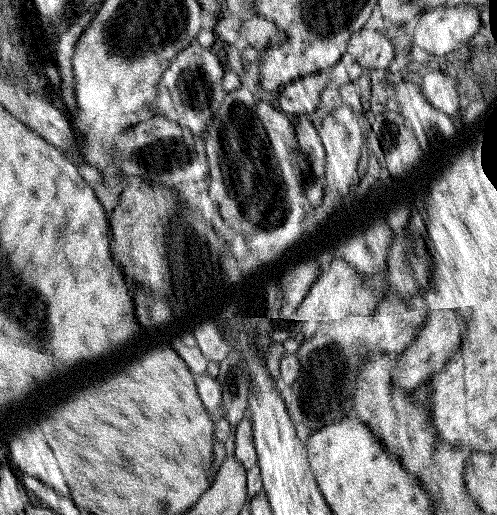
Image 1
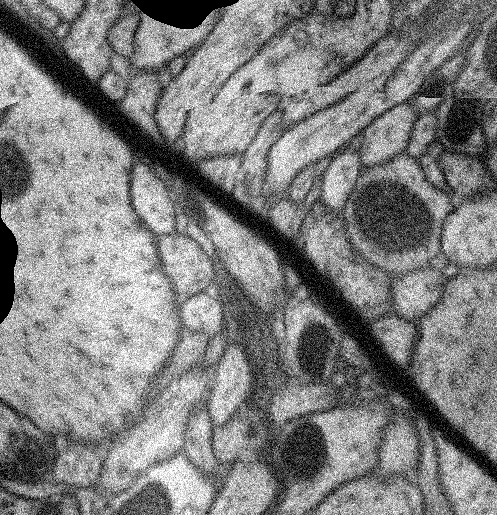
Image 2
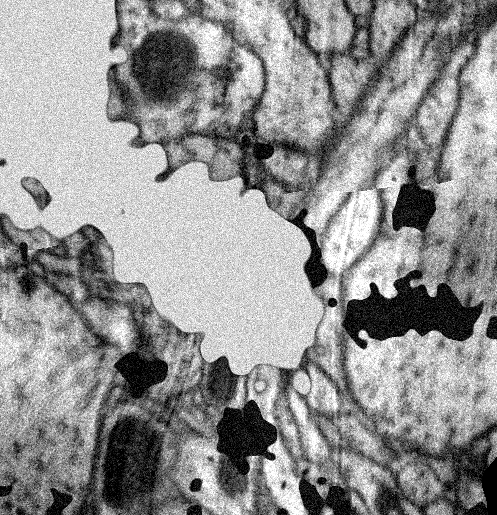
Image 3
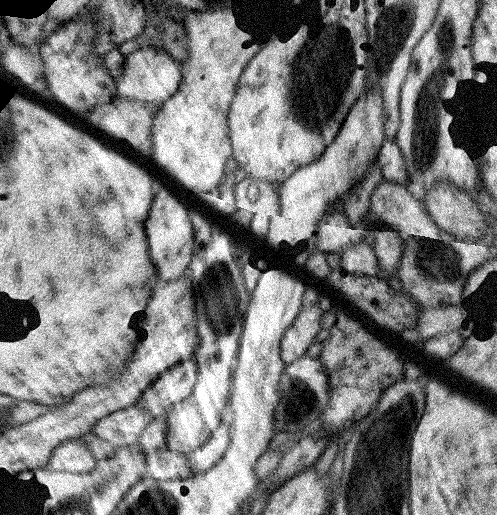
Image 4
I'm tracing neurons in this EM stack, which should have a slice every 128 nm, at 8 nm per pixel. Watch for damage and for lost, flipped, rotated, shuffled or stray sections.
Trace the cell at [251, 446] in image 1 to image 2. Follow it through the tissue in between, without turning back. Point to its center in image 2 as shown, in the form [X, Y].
[247, 496]

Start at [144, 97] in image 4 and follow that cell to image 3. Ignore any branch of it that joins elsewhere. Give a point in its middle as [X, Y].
[330, 27]

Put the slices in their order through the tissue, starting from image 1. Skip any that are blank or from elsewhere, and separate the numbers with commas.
1, 2, 3, 4

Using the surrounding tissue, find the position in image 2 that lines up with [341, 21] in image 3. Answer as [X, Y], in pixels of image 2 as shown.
[130, 61]

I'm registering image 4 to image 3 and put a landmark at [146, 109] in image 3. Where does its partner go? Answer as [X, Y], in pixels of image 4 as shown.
[331, 118]

